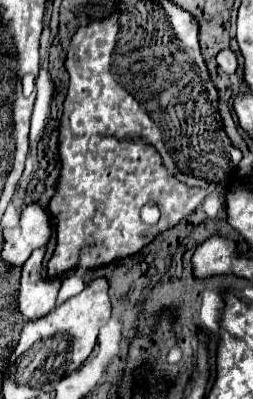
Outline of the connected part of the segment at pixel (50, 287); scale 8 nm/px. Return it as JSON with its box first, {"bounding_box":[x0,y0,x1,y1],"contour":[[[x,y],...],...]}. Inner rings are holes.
{"bounding_box":[18,247,60,321],"contour":[[[44,247],[36,249],[30,259],[22,265],[18,311],[24,321],[36,321],[56,307],[56,295],[60,289],[60,279],[46,277],[42,269]]]}

